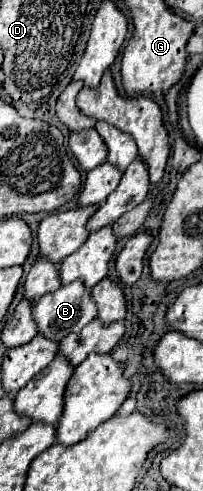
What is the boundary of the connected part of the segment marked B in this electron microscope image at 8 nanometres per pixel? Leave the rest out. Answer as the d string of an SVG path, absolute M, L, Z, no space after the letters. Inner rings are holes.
M71 282L45 294L33 308L39 332L51 340L63 340L67 334L81 330L97 316L91 290L83 282Z

